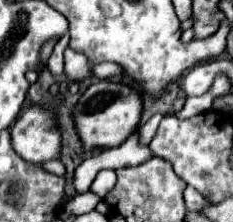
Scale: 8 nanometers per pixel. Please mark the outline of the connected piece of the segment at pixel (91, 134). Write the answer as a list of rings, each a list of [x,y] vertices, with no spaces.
[[[99,80],[85,90],[85,94],[81,96],[81,100],[73,110],[73,116],[85,148],[93,150],[123,144],[137,130],[141,122],[141,112],[143,112],[143,94],[139,90],[123,82]]]

